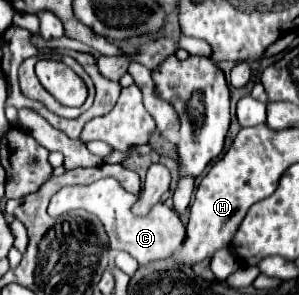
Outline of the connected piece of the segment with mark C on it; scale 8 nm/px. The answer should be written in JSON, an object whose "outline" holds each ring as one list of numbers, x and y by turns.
{"outline":[[101,178,93,184,87,186,65,186,61,188,53,198,51,198,51,216,57,218,69,210,77,210,83,208,91,214,95,214,111,240,111,248,113,250,123,250,127,254,131,254,141,266,153,262,153,260,165,260,169,256,173,256,181,242,185,240,185,226,179,218,179,214,169,208,167,204,155,204,153,210,149,212,149,216,137,218,131,214,131,206,137,202,137,196,129,194,125,188,121,188,121,184,113,178]]}

